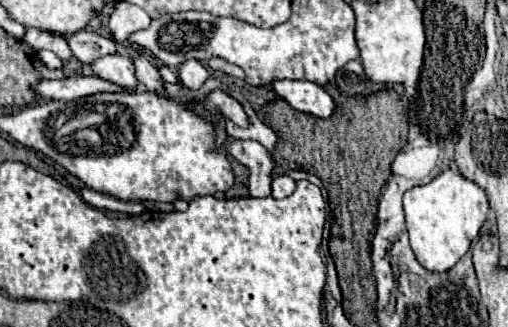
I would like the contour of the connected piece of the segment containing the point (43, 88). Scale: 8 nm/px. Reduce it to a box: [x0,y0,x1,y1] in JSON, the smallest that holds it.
[33,76,123,100]

